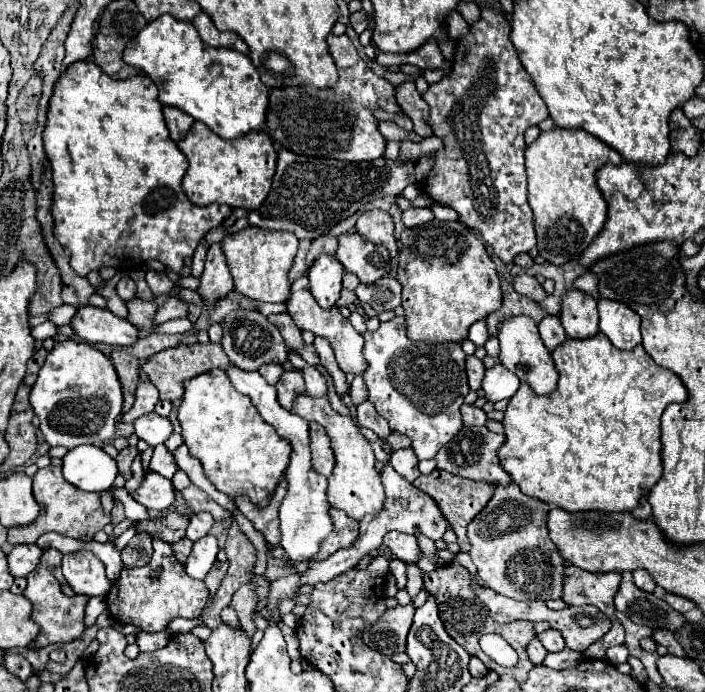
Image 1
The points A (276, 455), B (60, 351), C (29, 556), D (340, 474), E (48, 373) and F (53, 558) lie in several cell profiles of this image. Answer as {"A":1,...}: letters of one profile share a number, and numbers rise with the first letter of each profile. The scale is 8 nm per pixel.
{"A":1,"B":2,"C":3,"D":4,"E":2,"F":5}

